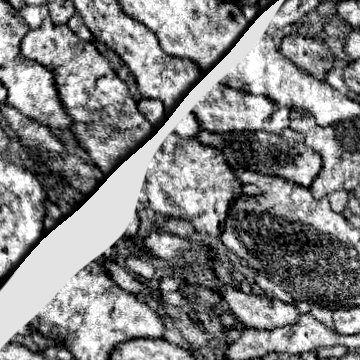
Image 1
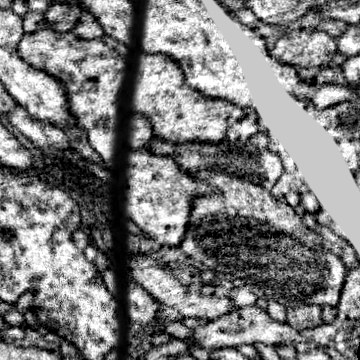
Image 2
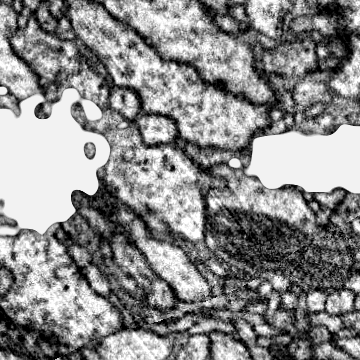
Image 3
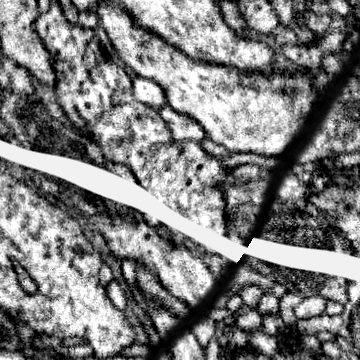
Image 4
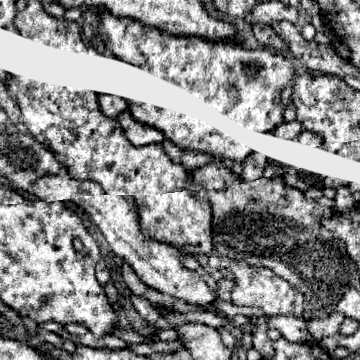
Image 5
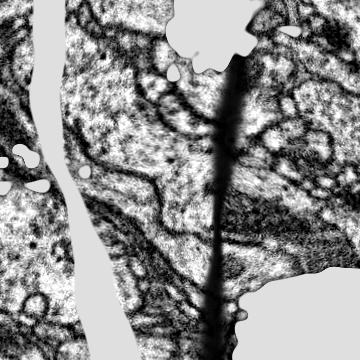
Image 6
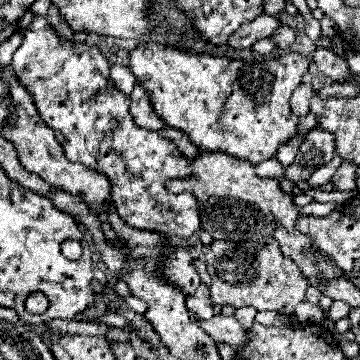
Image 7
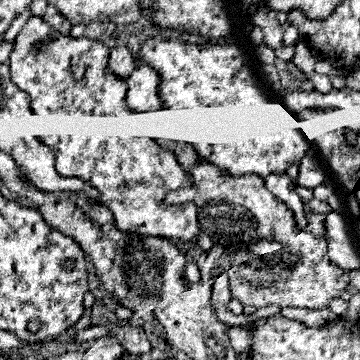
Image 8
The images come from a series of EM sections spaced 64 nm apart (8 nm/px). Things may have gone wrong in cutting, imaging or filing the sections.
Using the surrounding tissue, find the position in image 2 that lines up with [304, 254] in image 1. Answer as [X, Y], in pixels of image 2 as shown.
[263, 251]

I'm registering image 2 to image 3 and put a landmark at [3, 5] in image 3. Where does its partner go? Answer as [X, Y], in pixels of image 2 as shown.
[9, 11]

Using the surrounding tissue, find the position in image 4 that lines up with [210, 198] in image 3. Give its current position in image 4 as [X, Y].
[237, 197]

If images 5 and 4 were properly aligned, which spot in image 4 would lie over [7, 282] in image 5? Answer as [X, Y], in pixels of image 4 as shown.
[12, 296]

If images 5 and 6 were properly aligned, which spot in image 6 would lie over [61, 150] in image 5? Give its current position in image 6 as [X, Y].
[92, 137]

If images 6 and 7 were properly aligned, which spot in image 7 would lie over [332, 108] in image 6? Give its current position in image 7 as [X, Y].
[339, 111]

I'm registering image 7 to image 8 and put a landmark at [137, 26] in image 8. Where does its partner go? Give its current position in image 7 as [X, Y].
[133, 39]

